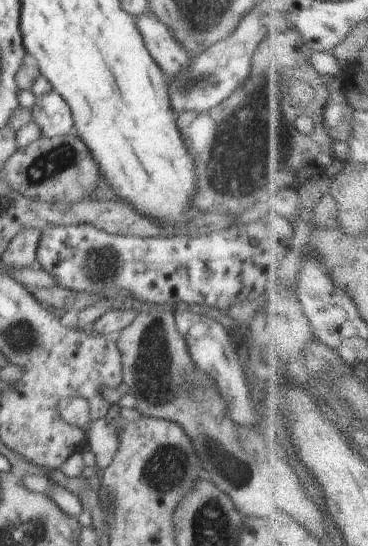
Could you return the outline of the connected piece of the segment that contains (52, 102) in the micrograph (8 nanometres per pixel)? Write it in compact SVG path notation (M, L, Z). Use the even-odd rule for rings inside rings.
M55 91L43 96L35 96L35 103L31 110L33 124L37 124L43 132L43 137L51 138L63 134L74 132L73 116L63 102L63 98Z

